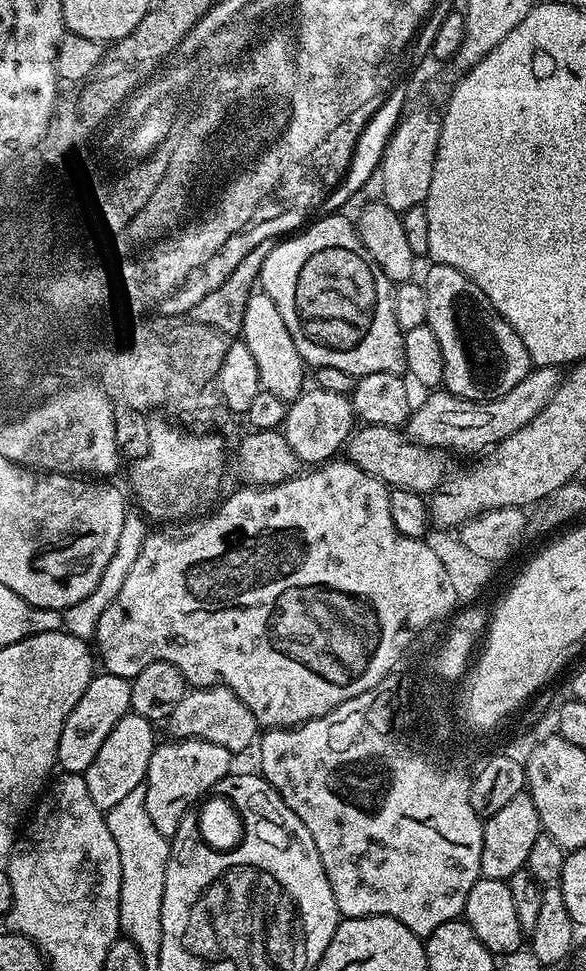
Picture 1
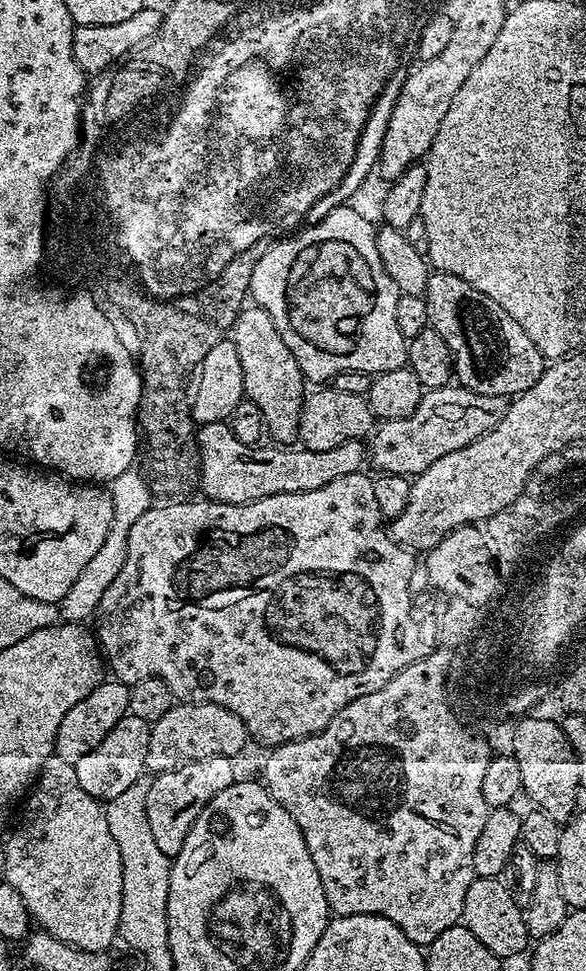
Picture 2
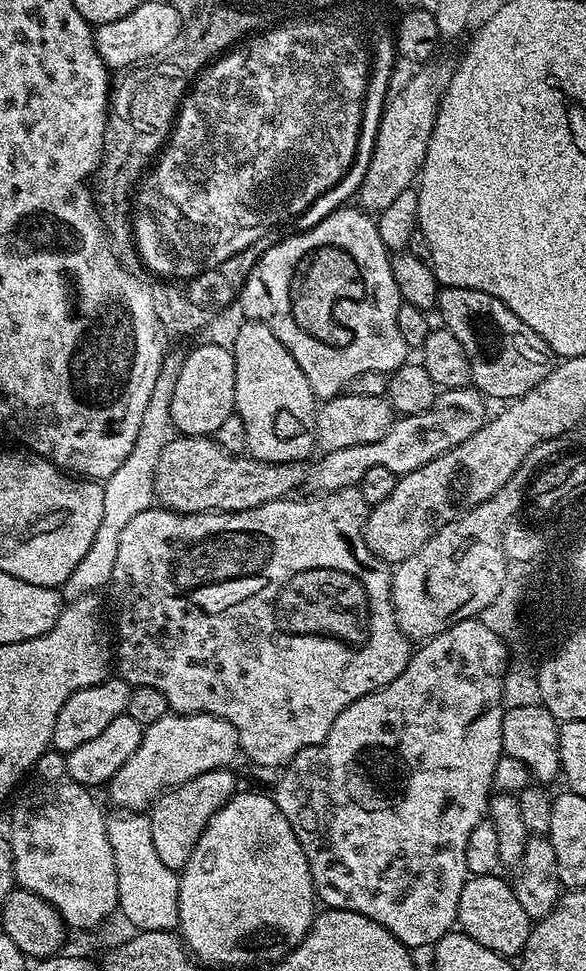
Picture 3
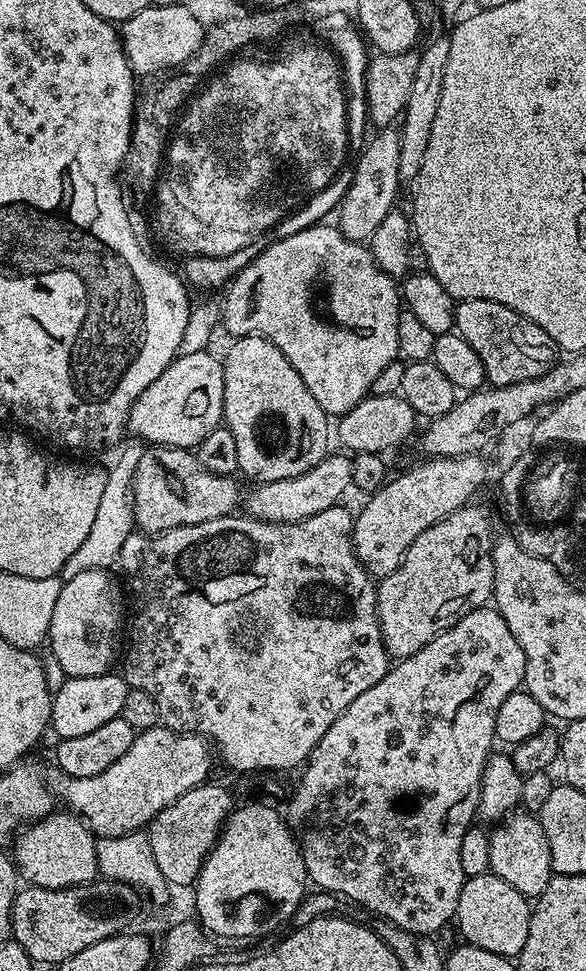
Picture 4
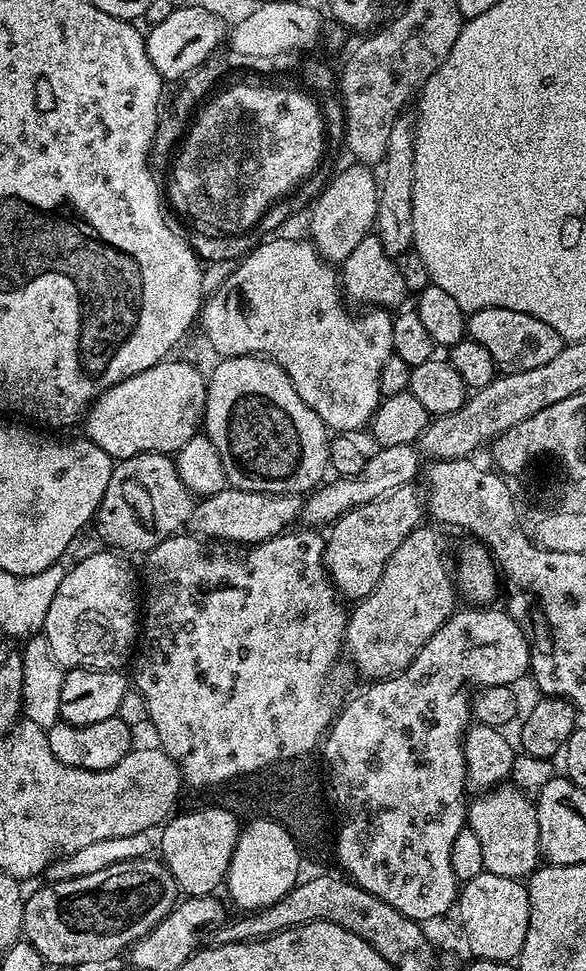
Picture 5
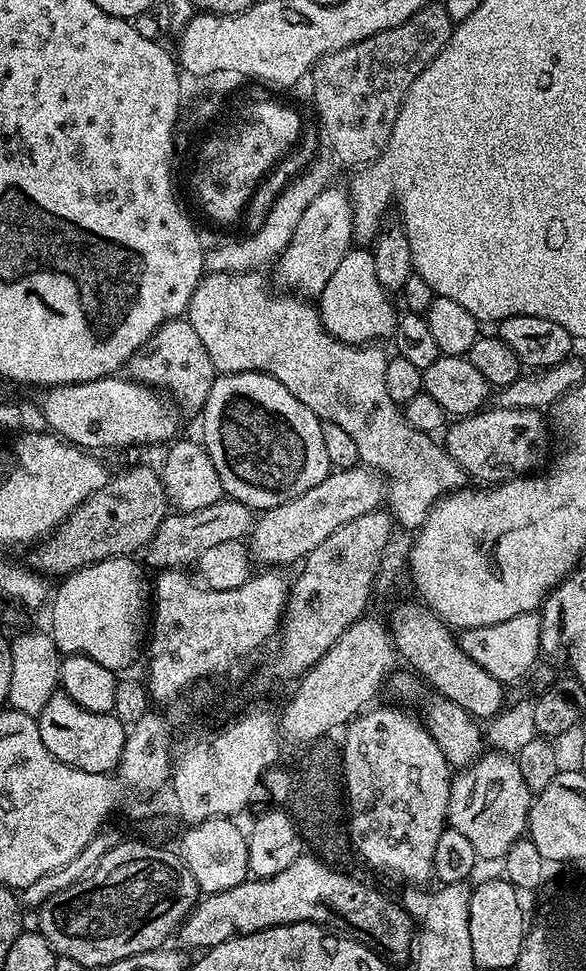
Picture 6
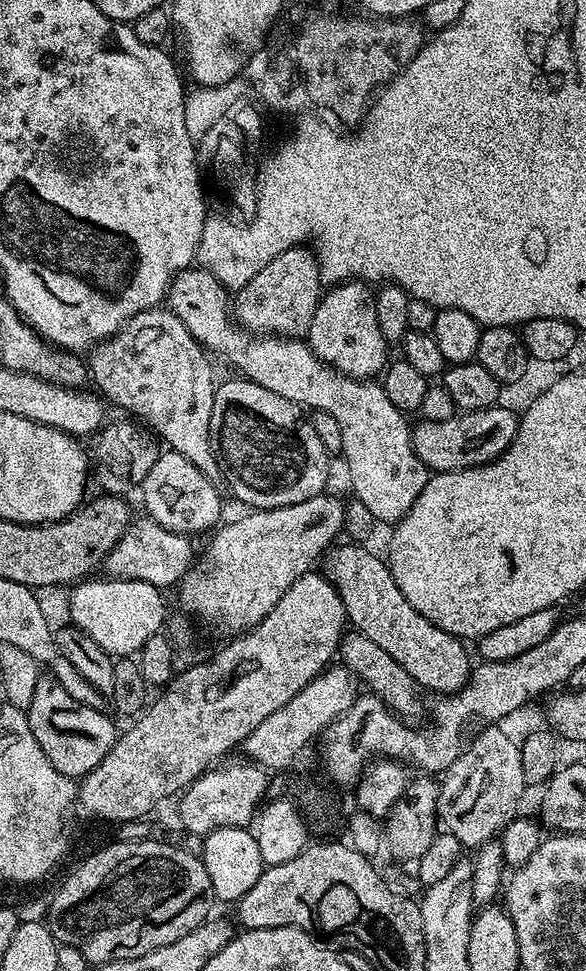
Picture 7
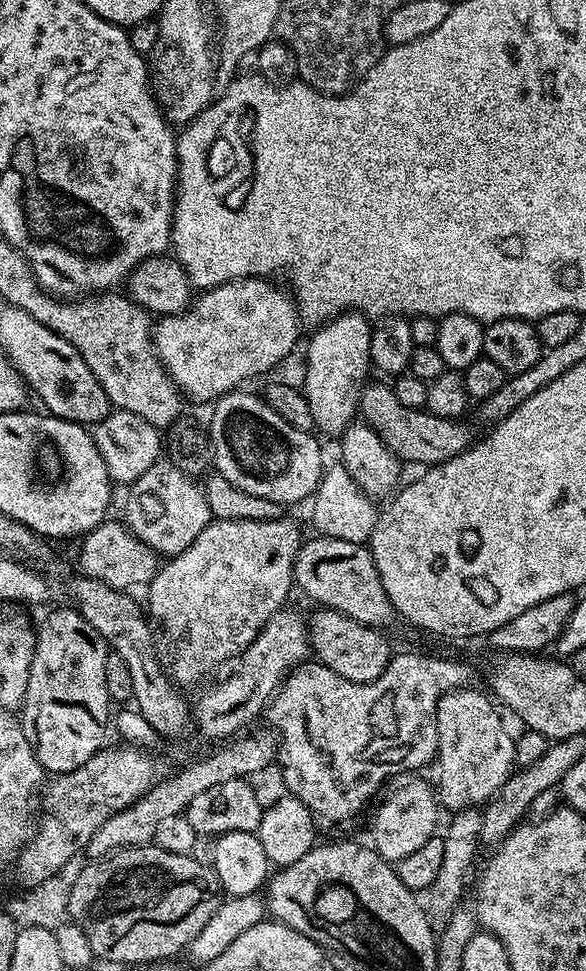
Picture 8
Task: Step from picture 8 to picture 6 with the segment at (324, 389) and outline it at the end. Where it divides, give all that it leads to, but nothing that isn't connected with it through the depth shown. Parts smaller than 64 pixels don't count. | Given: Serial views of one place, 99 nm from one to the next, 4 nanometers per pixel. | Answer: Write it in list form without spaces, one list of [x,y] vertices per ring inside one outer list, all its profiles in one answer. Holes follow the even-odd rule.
[[[348,251],[338,270],[334,270],[330,282],[326,282],[326,290],[322,290],[318,298],[318,311],[322,326],[334,338],[347,344],[368,346],[373,342],[384,342],[380,340],[387,336],[389,339],[395,333],[398,308],[396,312],[392,305],[393,297],[378,282],[371,251],[356,251]]]

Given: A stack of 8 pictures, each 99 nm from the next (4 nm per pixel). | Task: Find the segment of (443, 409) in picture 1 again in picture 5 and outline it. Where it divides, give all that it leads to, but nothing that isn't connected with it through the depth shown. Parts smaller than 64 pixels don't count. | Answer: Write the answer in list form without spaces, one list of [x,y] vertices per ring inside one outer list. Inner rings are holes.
[[[229,486],[218,494],[203,497],[193,507],[187,527],[195,535],[212,542],[233,540],[236,544],[251,546],[281,535],[286,529],[295,525],[292,523],[298,520],[301,512],[302,500],[299,495],[291,496],[285,492],[247,492]]]

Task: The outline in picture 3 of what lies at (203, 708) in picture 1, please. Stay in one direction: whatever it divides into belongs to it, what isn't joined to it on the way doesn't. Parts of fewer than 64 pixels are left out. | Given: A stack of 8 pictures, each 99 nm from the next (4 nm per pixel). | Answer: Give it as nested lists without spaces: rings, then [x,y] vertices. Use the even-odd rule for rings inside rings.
[[[169,714],[145,727],[138,750],[126,758],[126,766],[108,781],[106,791],[117,809],[144,810],[165,790],[215,768],[228,768],[240,755],[238,734],[230,722],[210,714]]]

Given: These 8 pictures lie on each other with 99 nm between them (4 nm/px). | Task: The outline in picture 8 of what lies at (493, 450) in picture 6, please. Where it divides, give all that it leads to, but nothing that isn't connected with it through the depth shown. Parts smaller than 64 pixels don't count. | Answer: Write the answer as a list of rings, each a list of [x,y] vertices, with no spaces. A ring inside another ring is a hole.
[[[369,383],[360,396],[359,415],[363,423],[370,425],[379,434],[386,446],[401,462],[435,466],[462,454],[473,443],[474,436],[460,420],[447,420],[430,414],[423,408],[402,406],[395,391],[384,384]]]

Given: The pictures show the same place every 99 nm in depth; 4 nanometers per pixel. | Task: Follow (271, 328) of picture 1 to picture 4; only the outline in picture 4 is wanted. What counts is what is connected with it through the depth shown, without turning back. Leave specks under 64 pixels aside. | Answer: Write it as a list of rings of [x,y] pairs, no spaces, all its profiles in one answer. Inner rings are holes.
[[[259,334],[241,336],[231,341],[228,353],[222,356],[224,365],[224,418],[223,427],[234,434],[234,450],[238,454],[238,472],[241,477],[249,476],[256,484],[278,482],[278,478],[298,478],[323,460],[330,436],[330,417],[318,406],[314,394],[306,390],[306,382],[290,366],[286,354]]]

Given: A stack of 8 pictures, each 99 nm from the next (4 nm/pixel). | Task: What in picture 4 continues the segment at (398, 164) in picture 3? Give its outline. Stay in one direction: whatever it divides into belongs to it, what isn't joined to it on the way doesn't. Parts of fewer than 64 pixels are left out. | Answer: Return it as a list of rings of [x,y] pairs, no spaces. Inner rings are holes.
[[[392,126],[381,127],[377,132],[380,133],[363,145],[364,153],[357,158],[356,168],[351,169],[352,185],[348,187],[348,193],[338,209],[338,227],[347,240],[371,241],[374,230],[382,226],[382,218],[397,207],[396,194],[402,187],[398,170],[400,133]]]

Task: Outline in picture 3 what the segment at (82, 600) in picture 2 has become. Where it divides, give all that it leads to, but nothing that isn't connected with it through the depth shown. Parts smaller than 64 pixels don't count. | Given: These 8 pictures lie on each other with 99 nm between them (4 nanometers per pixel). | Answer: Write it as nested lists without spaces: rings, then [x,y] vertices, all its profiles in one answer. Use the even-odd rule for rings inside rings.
[[[169,347],[164,354],[162,366],[159,368],[157,381],[154,382],[153,393],[142,414],[142,423],[134,440],[134,449],[118,469],[106,480],[103,492],[102,523],[90,544],[86,555],[76,565],[74,573],[61,585],[61,596],[68,602],[75,602],[87,595],[95,593],[96,589],[111,583],[115,559],[118,556],[118,543],[126,524],[153,505],[155,492],[153,490],[153,471],[158,464],[158,457],[164,446],[168,445],[176,434],[170,414],[170,402],[173,401],[175,383],[185,366],[189,349],[187,347]]]

